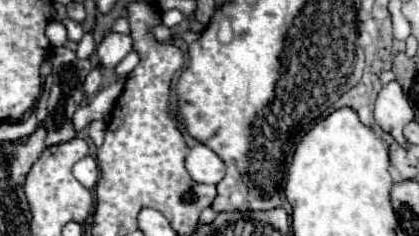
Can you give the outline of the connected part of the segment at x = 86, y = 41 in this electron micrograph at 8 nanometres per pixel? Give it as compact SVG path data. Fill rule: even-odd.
M85 34L83 40L79 42L77 56L79 56L79 58L89 58L93 52L95 52L95 40L93 40L93 34Z

